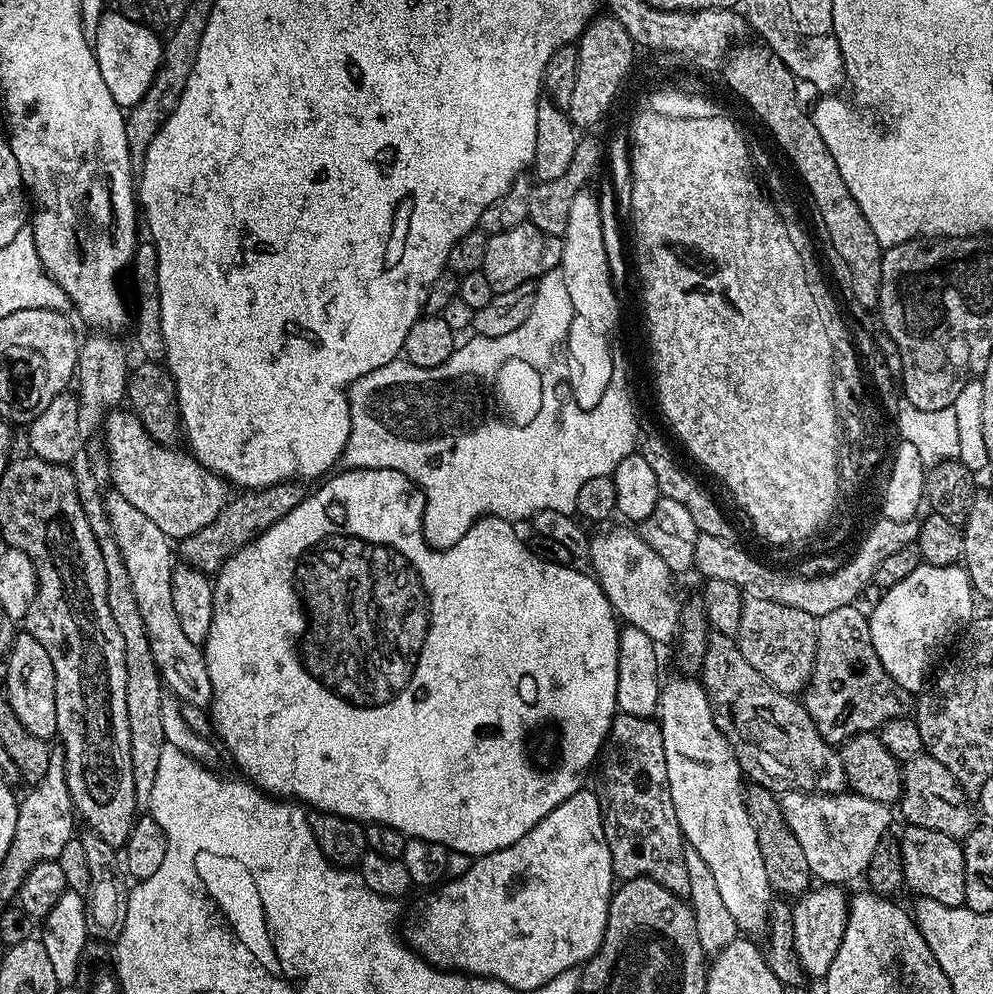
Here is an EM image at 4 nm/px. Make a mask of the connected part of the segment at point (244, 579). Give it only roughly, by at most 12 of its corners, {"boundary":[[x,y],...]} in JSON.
{"boundary":[[350,468],[215,573],[273,798],[479,858],[585,787],[587,571]]}

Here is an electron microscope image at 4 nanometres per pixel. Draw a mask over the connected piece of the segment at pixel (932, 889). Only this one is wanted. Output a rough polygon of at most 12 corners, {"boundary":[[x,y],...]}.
{"boundary":[[905,827],[904,883],[917,897],[964,904],[964,849]]}

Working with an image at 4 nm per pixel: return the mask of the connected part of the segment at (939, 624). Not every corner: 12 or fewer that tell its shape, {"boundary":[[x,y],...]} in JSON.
{"boundary":[[921,563],[868,614],[900,688],[919,693],[975,617],[967,569]]}

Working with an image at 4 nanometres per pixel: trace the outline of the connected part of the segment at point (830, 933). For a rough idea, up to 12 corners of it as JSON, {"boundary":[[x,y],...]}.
{"boundary":[[816,886],[792,904],[794,955],[823,978],[838,954],[849,893]]}

